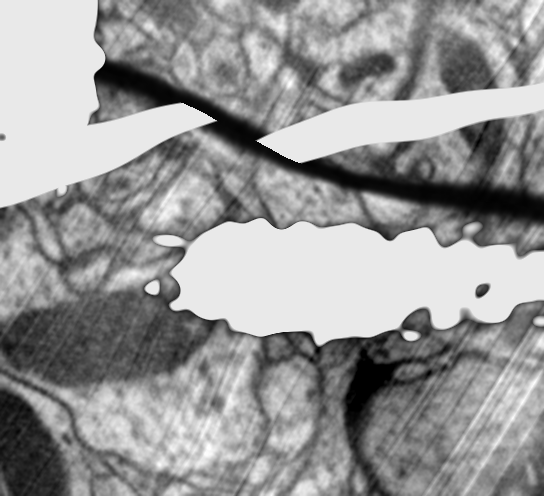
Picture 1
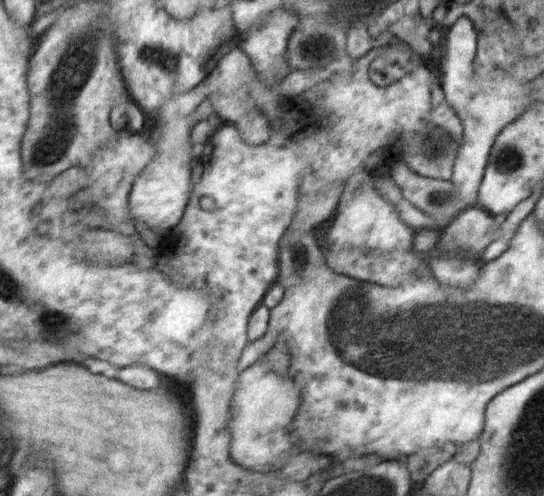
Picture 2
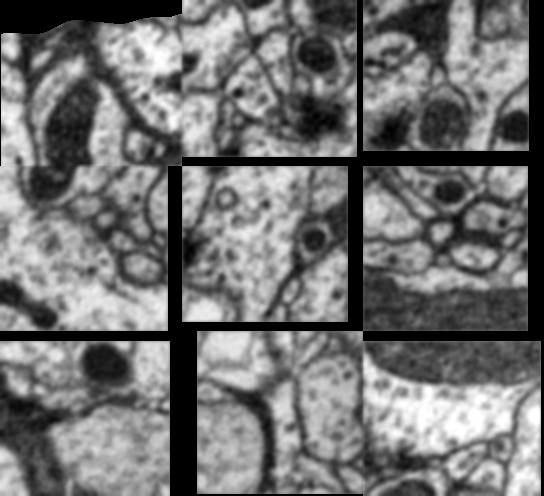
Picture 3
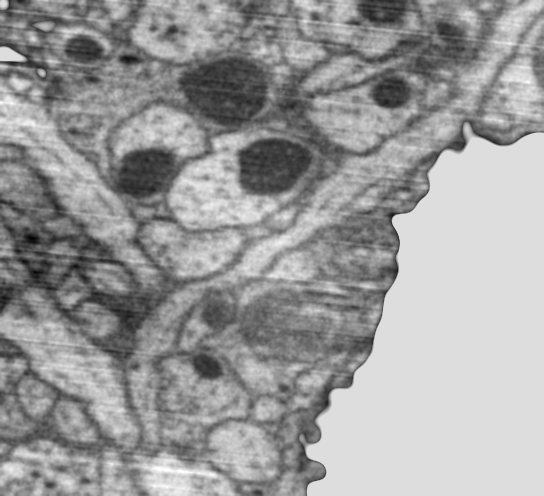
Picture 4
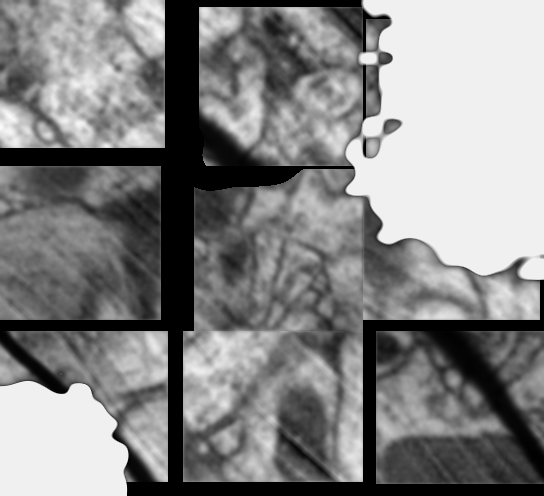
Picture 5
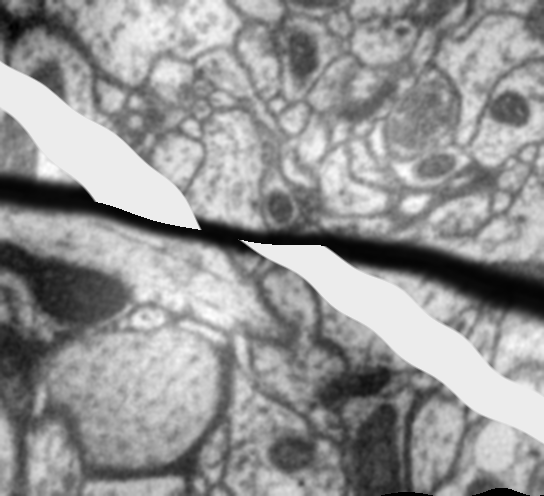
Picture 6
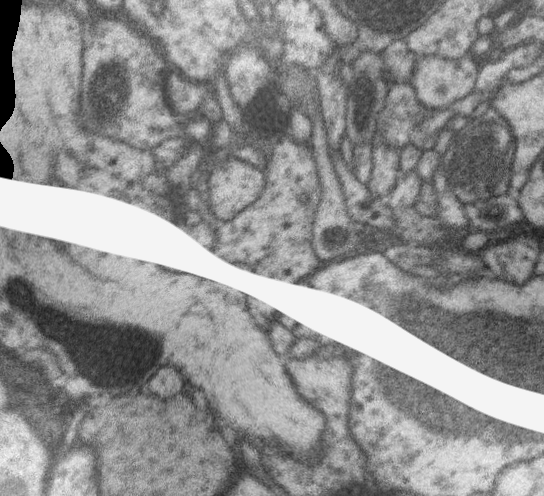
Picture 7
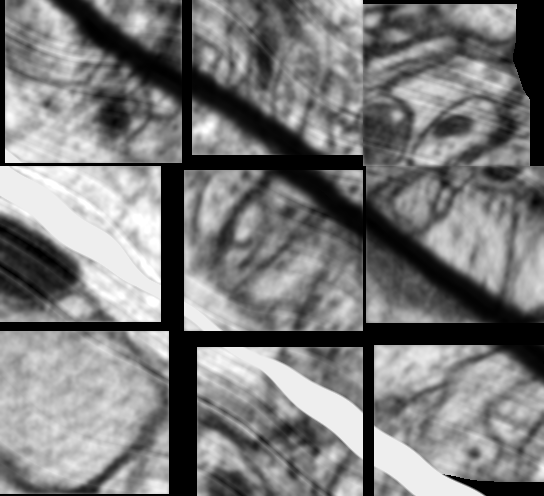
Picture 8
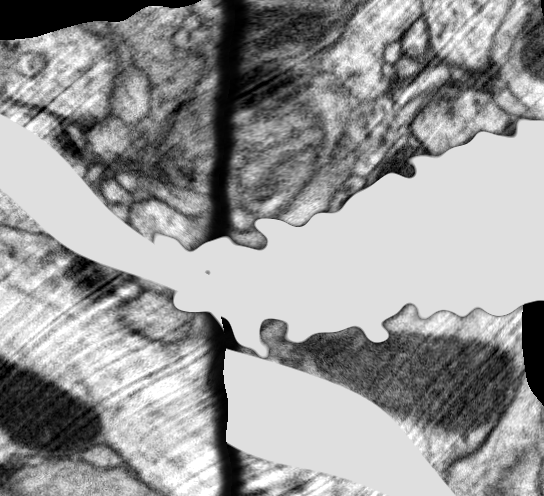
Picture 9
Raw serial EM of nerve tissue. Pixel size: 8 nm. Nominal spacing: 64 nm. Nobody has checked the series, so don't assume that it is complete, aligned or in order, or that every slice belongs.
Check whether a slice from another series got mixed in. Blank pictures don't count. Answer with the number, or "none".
4

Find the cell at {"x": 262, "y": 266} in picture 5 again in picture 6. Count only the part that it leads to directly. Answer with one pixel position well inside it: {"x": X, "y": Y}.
{"x": 256, "y": 49}

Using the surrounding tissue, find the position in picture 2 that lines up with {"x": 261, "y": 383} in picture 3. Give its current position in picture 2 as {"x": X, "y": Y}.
{"x": 202, "y": 375}

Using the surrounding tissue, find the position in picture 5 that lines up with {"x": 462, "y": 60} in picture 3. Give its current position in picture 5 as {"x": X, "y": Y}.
{"x": 246, "y": 120}

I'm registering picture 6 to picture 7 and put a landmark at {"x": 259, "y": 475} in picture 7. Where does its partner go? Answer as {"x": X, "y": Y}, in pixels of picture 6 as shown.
{"x": 259, "y": 384}

